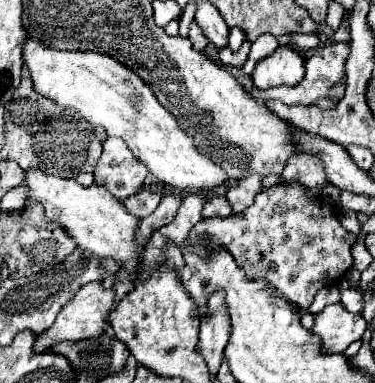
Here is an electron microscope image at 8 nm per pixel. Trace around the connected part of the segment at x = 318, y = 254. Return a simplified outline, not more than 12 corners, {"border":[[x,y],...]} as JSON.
{"border":[[271,186],[209,236],[299,308],[353,266],[355,234],[303,186]]}

